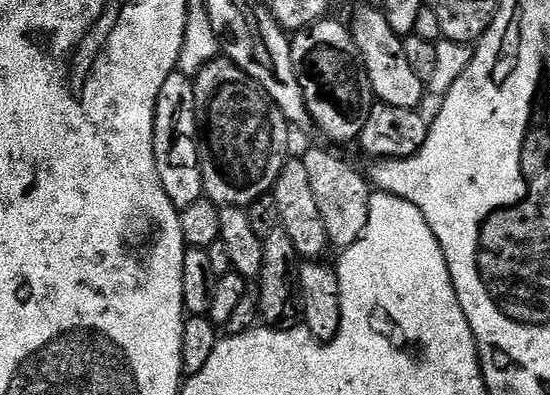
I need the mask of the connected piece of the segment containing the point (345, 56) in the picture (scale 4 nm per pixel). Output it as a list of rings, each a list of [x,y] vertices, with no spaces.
[[[321,19],[291,38],[292,62],[308,117],[332,141],[355,142],[370,115],[374,98],[362,55],[352,38],[352,30],[340,21]]]

